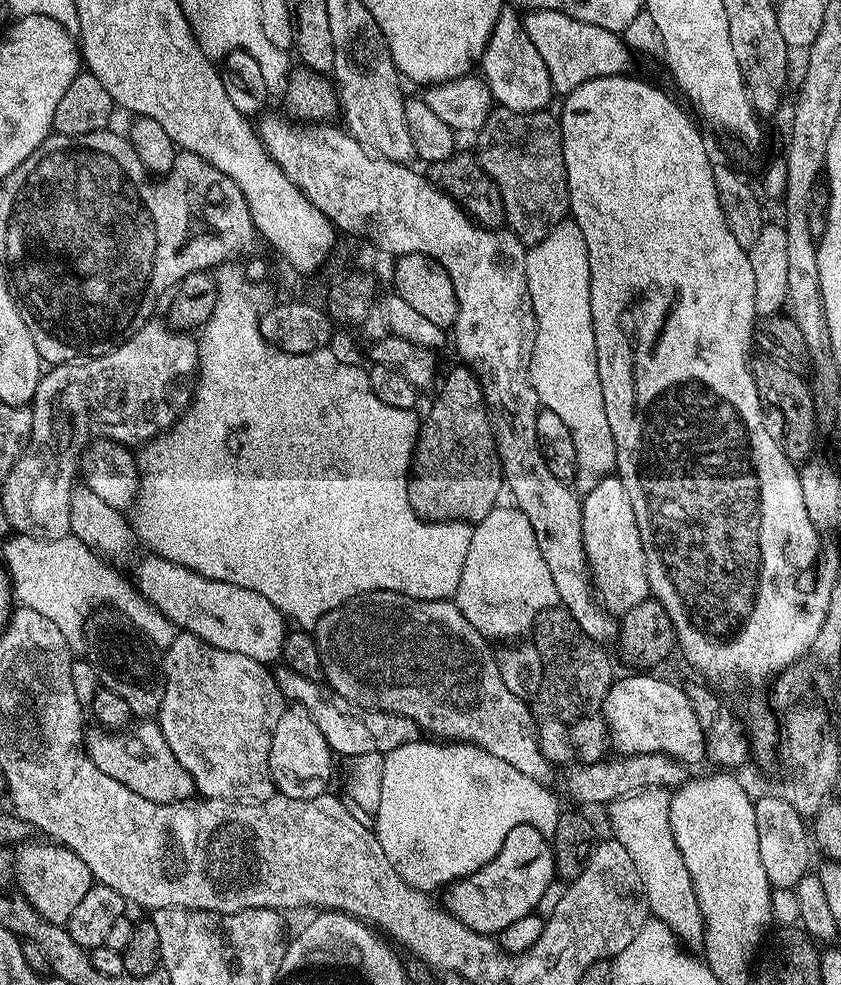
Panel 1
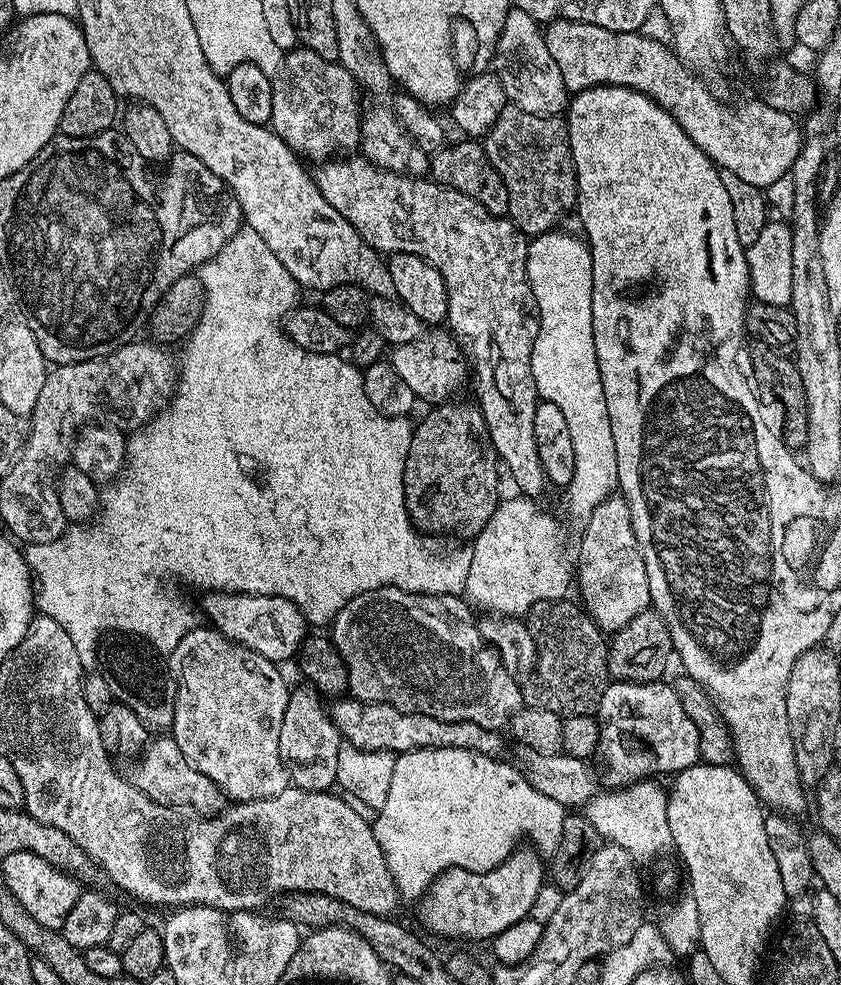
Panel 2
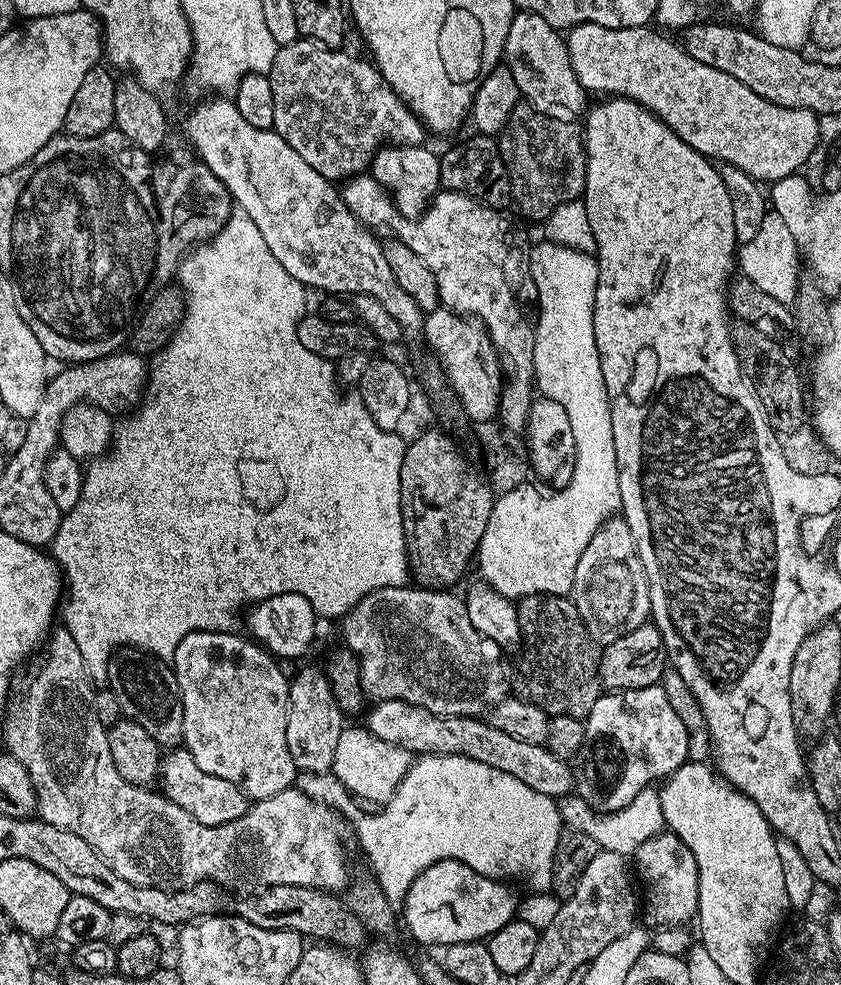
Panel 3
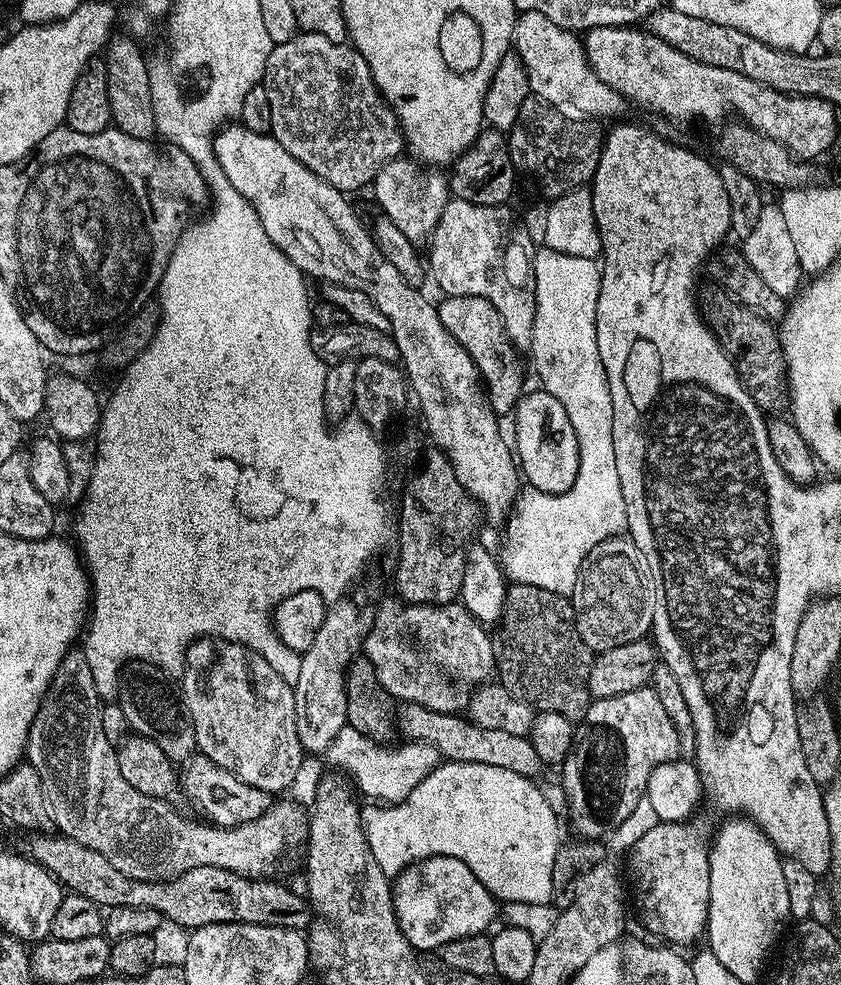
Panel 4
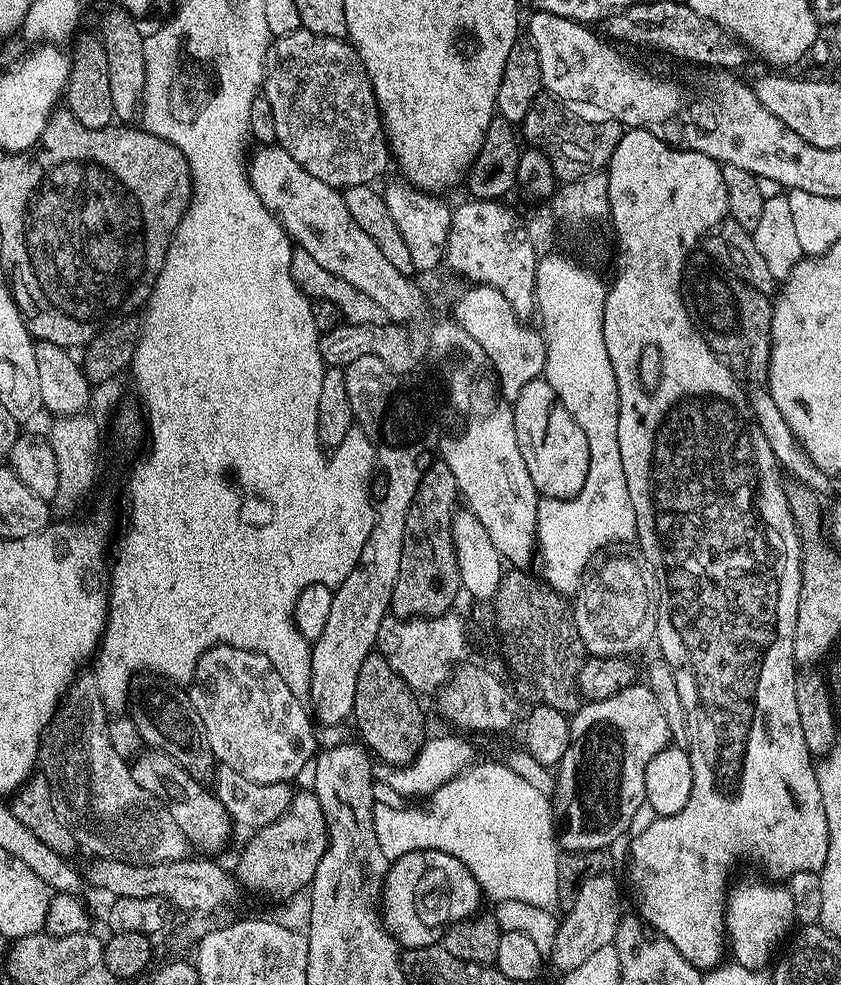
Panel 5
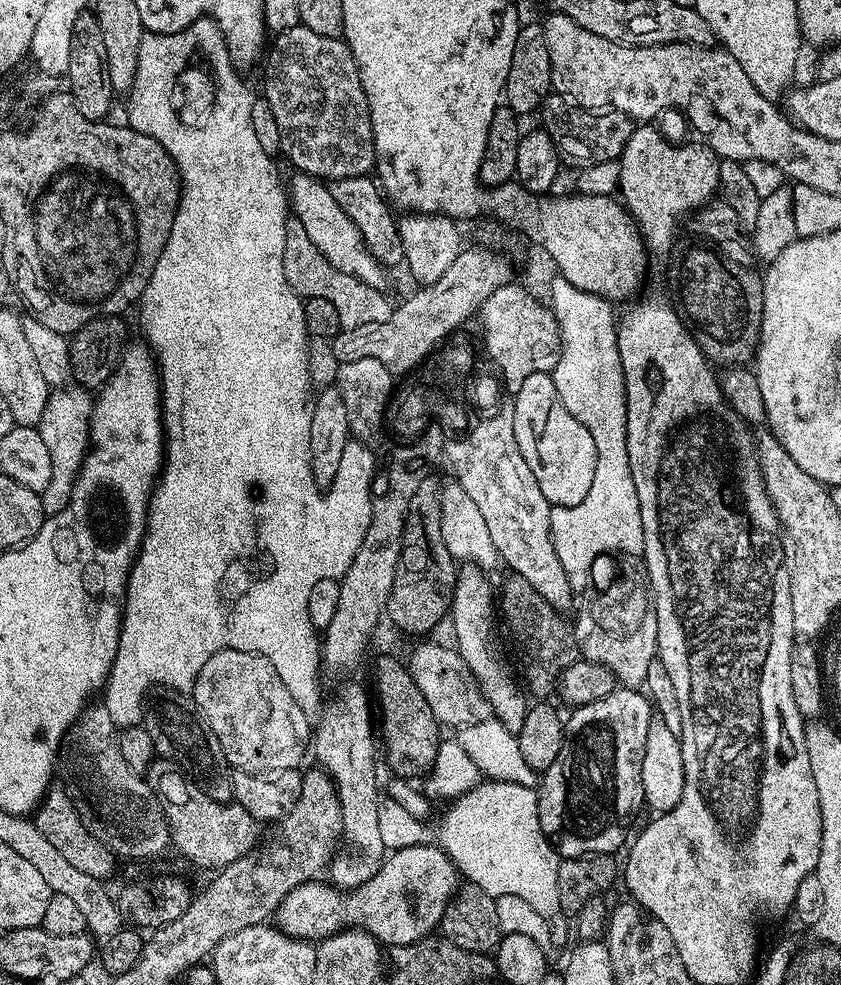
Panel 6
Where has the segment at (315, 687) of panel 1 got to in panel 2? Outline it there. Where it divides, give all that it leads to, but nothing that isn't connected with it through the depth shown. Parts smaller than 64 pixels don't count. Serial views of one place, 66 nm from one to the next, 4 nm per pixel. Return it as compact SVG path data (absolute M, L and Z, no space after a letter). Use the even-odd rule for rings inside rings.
M336 698L331 701L330 715L334 726L340 732L341 737L349 745L358 747L364 751L386 751L391 754L416 751L419 748L454 747L459 750L476 751L478 754L499 757L504 744L499 740L497 733L491 728L478 726L476 722L446 722L438 718L430 718L426 714L417 712L405 712L402 708L395 708L392 704L374 704L355 698Z

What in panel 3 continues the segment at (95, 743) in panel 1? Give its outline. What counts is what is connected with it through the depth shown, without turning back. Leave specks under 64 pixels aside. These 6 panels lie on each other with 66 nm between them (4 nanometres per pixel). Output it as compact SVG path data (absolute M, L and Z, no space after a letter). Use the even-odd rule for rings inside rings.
M177 746L167 753L160 762L160 775L158 777L158 788L167 800L174 802L174 806L182 806L190 818L202 822L202 826L222 826L226 822L234 822L234 818L242 818L246 810L250 807L250 797L234 782L226 782L226 778L218 778L214 774L206 774L194 762L194 754L190 754L188 749Z

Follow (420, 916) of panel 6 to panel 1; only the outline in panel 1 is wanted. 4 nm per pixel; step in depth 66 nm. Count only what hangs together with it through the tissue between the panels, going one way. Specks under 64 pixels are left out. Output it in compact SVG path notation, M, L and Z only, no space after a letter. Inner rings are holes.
M519 824L506 834L502 850L486 866L474 874L463 876L447 889L448 897L442 900L443 907L470 930L483 936L495 937L506 926L518 922L518 918L533 915L539 899L552 880L557 879L556 863L549 837L542 835L534 826Z

